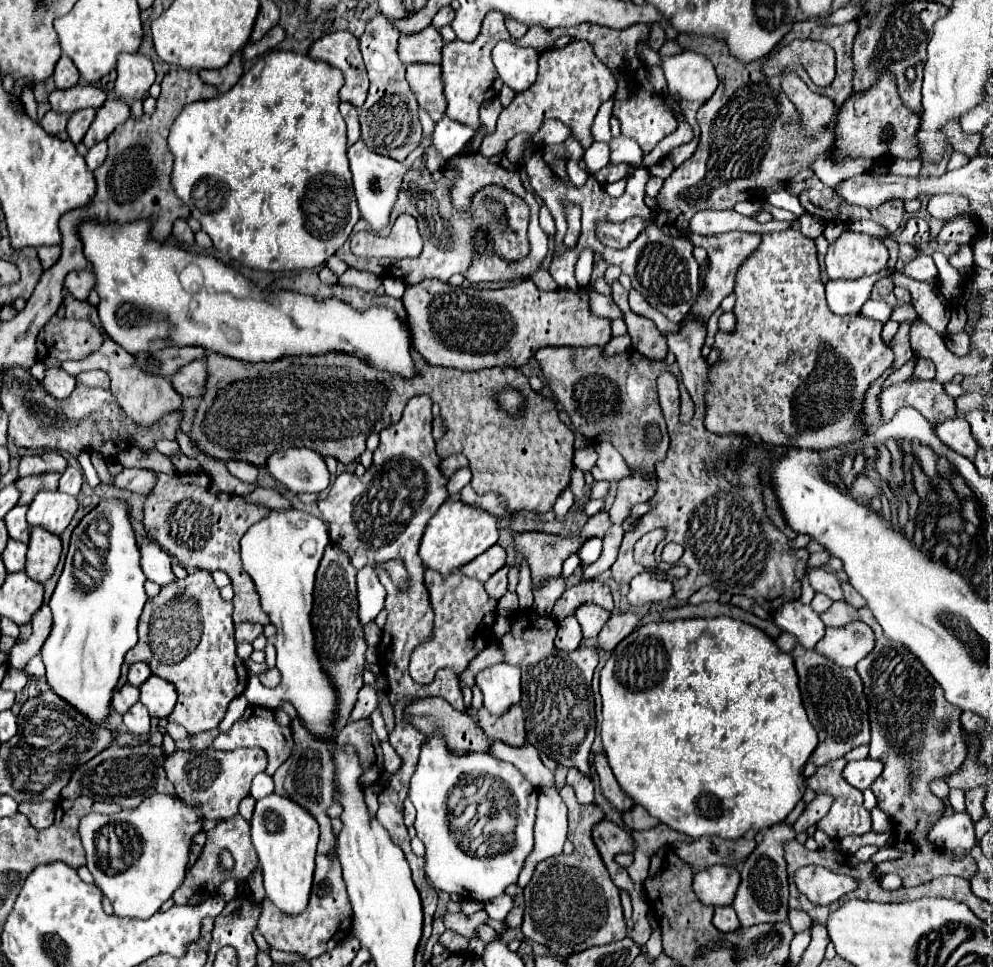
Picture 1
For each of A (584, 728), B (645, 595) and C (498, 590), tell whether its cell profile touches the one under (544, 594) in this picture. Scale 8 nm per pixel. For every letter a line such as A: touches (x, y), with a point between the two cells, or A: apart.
A: touches (539, 612)
B: apart
C: apart

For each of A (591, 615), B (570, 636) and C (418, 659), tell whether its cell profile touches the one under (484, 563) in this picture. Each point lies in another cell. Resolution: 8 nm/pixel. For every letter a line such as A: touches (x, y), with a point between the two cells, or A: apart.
A: apart
B: apart
C: touches (471, 576)

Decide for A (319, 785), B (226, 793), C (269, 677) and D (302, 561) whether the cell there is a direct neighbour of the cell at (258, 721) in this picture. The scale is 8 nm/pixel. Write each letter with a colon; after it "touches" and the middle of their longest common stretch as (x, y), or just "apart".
A: touches (291, 751)
B: touches (246, 747)
C: apart
D: touches (262, 706)

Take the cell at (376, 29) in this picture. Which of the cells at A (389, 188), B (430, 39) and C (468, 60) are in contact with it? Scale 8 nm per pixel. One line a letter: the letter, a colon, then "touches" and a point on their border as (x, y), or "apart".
A: touches (384, 154)
B: touches (398, 54)
C: apart

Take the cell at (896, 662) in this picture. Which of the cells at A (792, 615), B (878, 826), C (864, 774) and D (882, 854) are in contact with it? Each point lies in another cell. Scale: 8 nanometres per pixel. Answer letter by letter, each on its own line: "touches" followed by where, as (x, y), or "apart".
A: touches (821, 619)
B: touches (887, 814)
C: touches (881, 771)
D: touches (891, 859)

